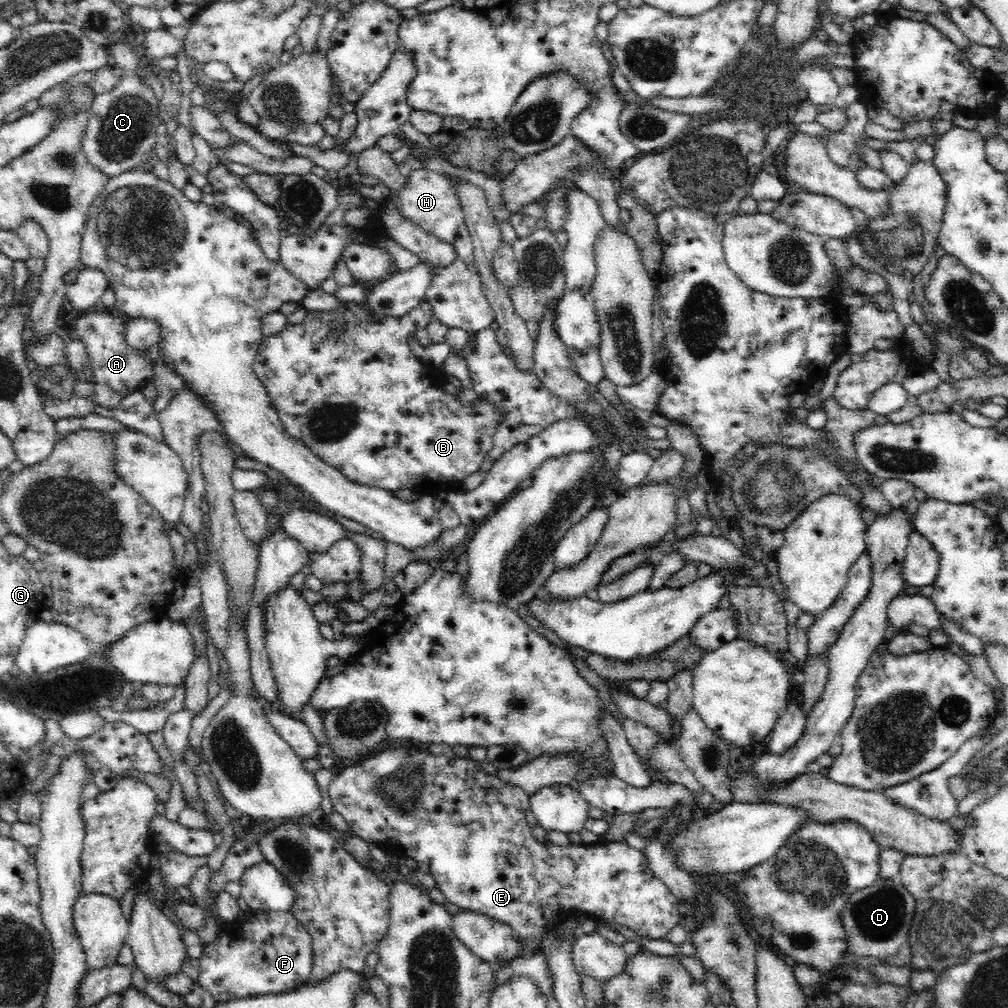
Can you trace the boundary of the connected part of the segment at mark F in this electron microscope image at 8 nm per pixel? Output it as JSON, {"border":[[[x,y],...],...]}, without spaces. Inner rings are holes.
{"border":[[[250,911],[241,920],[224,923],[216,940],[204,944],[198,959],[200,974],[197,983],[214,997],[216,1003],[223,1003],[240,997],[290,992],[306,984],[312,974],[313,948],[308,931],[289,912]]]}

